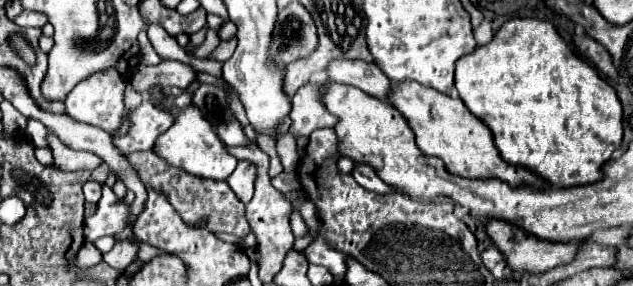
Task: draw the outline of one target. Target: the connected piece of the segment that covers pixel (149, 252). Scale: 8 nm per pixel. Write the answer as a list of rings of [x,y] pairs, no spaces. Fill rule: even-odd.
[[[137,239],[137,245],[139,245],[139,251],[137,251],[137,259],[139,261],[149,261],[149,259],[153,259],[155,255],[159,255],[159,253],[162,253],[161,250],[155,249],[155,247],[151,247],[151,245],[147,245],[147,243],[143,243],[143,241],[139,241]]]

